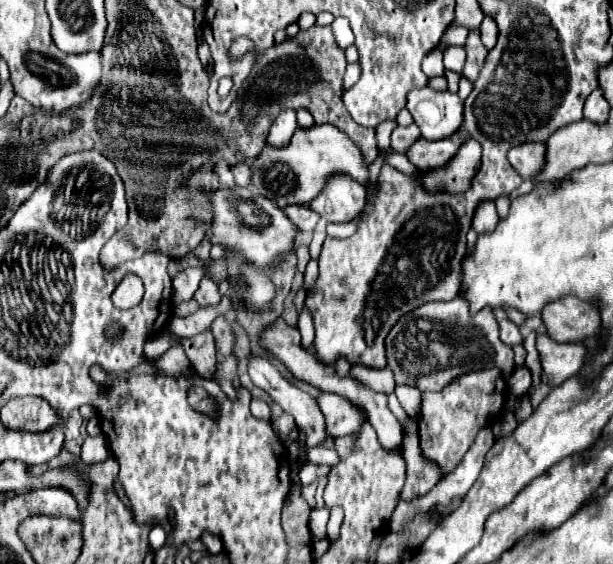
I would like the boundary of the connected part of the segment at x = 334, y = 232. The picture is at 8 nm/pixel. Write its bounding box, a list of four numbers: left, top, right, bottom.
[326,213,364,237]

